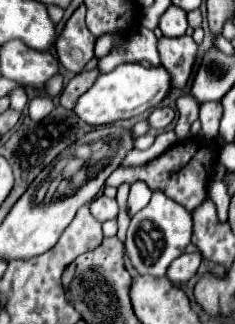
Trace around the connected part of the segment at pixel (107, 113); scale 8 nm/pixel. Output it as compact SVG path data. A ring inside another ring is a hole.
M122 63L114 71L100 75L96 83L78 99L74 111L88 125L108 125L120 119L130 119L158 107L172 91L172 77L162 65L144 67L140 63Z

